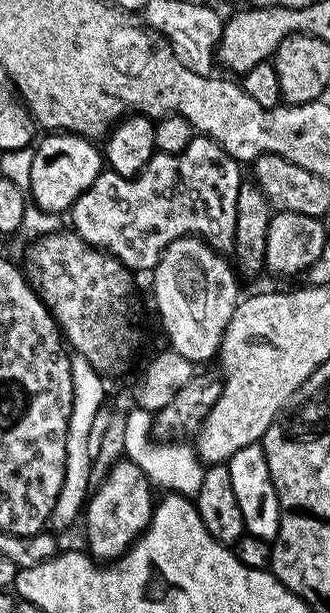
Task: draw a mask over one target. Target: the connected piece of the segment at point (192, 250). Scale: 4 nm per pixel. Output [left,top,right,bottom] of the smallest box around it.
[150,237,238,363]

